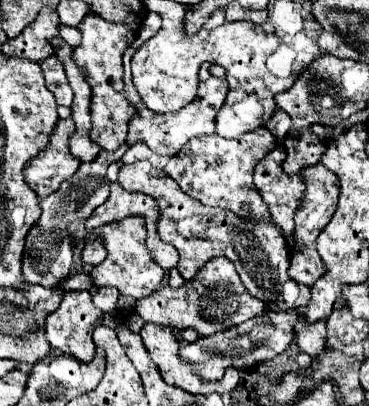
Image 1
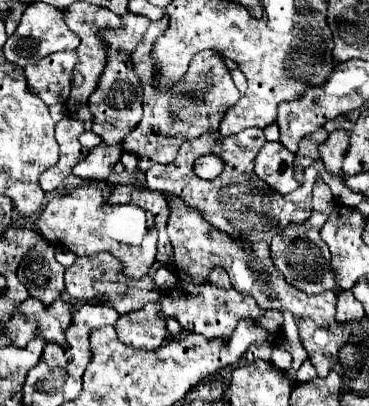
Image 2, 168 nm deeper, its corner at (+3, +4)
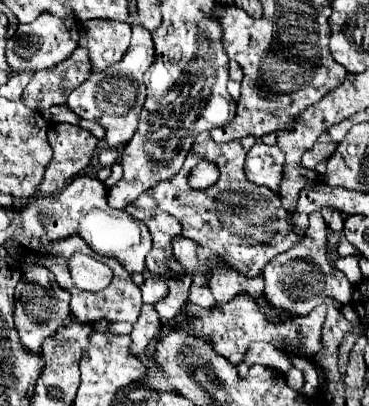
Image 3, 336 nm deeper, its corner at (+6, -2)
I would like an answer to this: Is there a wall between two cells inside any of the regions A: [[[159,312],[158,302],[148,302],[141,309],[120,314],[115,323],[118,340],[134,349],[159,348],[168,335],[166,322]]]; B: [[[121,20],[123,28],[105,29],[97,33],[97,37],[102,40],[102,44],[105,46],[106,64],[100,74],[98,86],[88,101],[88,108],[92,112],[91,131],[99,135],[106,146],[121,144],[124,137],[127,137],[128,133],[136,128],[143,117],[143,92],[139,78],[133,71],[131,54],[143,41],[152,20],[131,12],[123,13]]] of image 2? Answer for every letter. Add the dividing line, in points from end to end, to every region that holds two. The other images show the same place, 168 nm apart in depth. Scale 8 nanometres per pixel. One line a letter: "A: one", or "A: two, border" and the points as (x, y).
A: one
B: one

